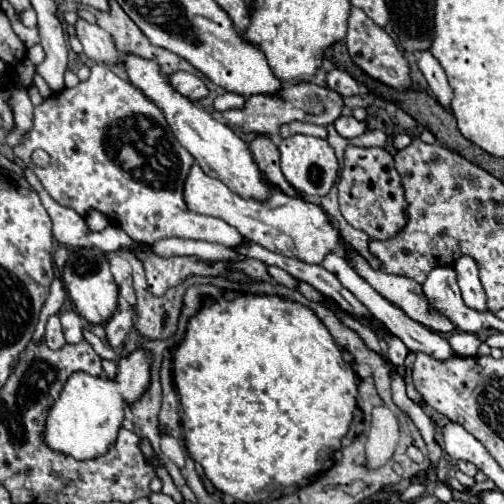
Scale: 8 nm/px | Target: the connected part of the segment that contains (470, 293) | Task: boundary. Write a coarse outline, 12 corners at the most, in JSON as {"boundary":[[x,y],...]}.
{"boundary":[[475,260],[455,262],[463,302],[477,312],[487,312]]}

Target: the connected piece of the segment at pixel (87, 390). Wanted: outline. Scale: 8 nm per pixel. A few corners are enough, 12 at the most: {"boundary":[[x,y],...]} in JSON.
{"boundary":[[149,350],[113,380],[71,374],[43,442],[91,460],[117,440],[125,406],[149,386]]}

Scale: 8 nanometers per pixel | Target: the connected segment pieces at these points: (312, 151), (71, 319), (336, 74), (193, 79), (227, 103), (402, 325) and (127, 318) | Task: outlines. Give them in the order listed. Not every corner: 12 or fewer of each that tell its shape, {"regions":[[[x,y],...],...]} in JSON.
{"regions":[[[291,136],[281,170],[303,196],[325,196],[339,162],[327,140]],[[75,310],[61,314],[67,344],[83,340],[81,318]],[[333,68],[327,86],[341,96],[355,96],[357,82],[345,70]],[[173,72],[169,84],[191,102],[209,94],[191,72]],[[225,92],[213,100],[217,112],[243,108],[245,98]],[[341,256],[323,268],[367,306],[409,350],[435,360],[457,356],[441,334],[387,302]],[[133,306],[117,310],[105,324],[111,348],[133,328]]]}

